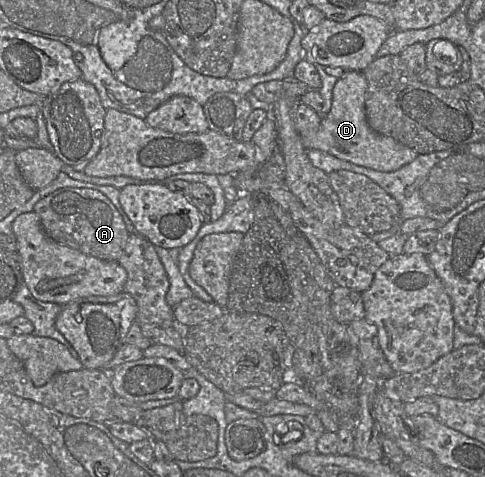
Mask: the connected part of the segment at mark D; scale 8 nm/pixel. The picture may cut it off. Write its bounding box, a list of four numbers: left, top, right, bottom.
[302,71,418,172]

